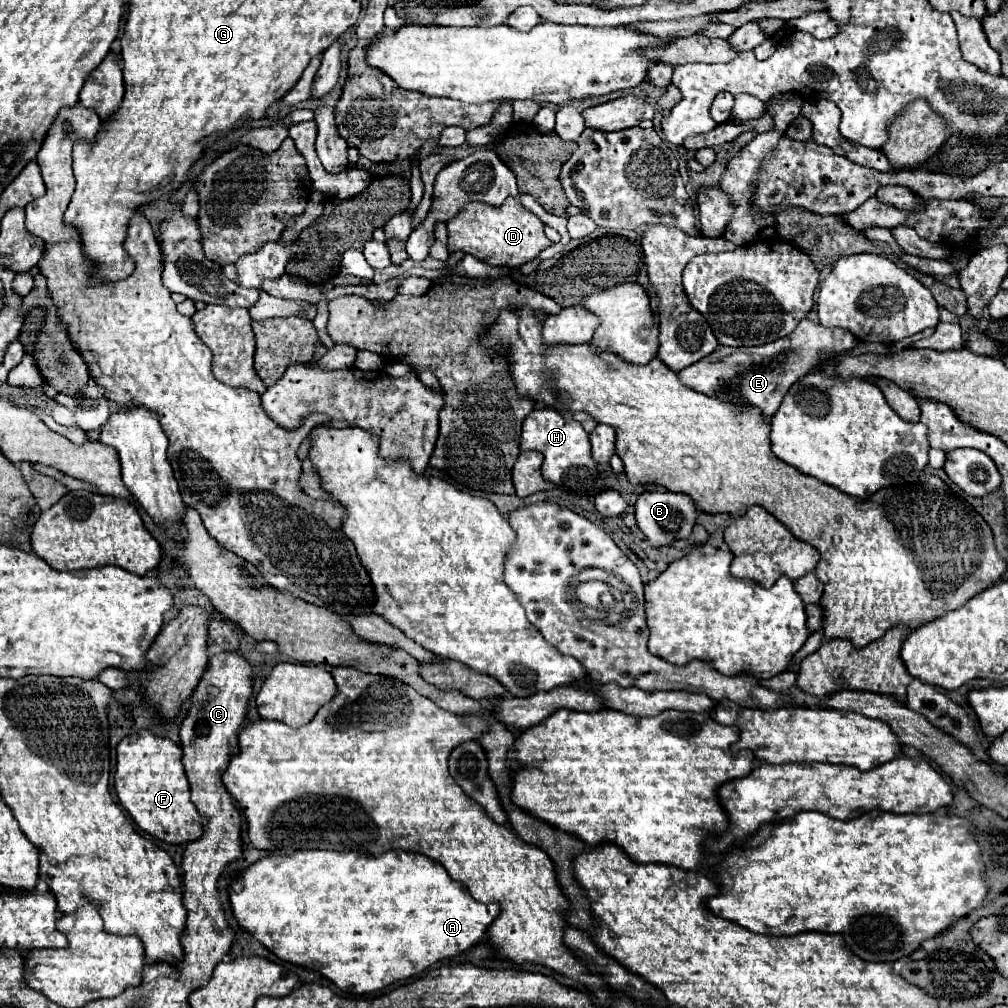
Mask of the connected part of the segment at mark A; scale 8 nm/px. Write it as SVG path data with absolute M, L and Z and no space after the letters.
M328 849L296 851L294 855L270 855L270 857L256 861L254 865L250 865L232 883L230 903L232 903L232 911L234 911L234 917L240 923L240 927L250 931L274 955L278 955L282 961L290 961L294 965L306 965L306 967L318 969L324 977L328 977L332 983L336 983L338 989L342 989L344 993L352 993L352 995L364 995L364 993L378 991L394 981L408 979L408 977L422 973L424 969L428 969L430 965L434 965L440 959L448 959L448 957L456 957L458 953L464 953L466 949L476 945L486 935L490 923L500 915L500 905L496 905L496 903L484 905L484 903L476 901L462 883L450 879L446 869L438 861L432 861L430 857L426 857L422 853L408 853L402 849L390 849L376 857L358 855L354 851L328 851Z

